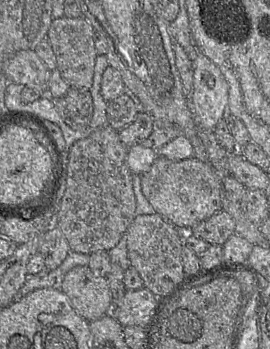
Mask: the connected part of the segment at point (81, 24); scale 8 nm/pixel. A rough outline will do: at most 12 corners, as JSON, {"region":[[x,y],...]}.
{"region":[[85,17],[53,19],[56,70],[90,91],[98,55]]}

